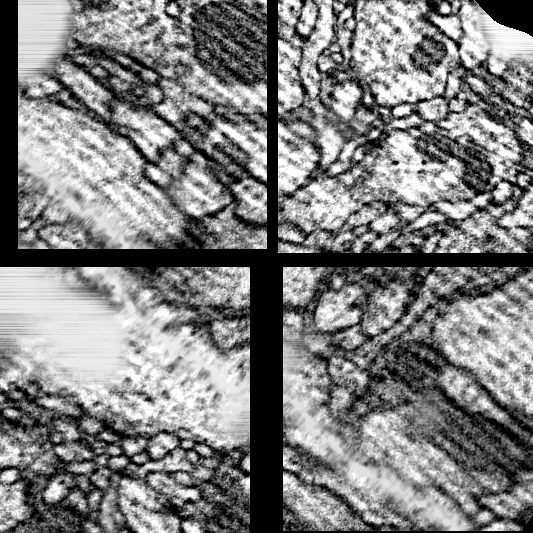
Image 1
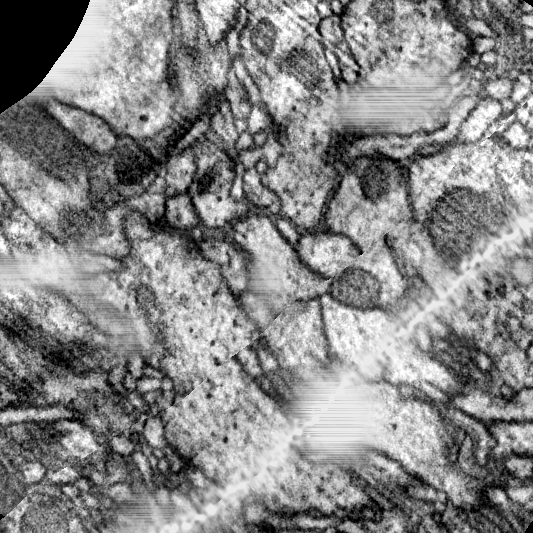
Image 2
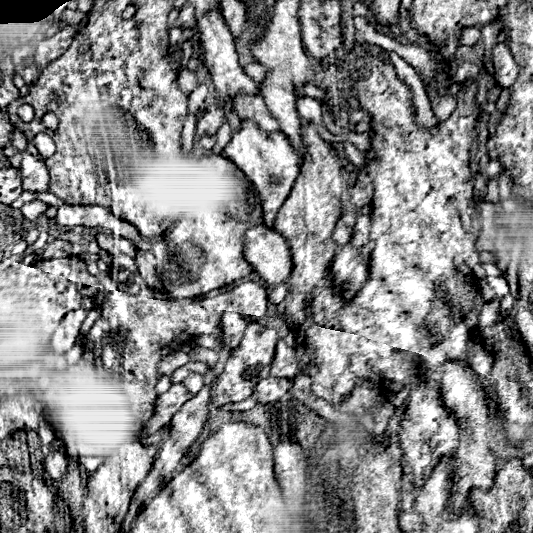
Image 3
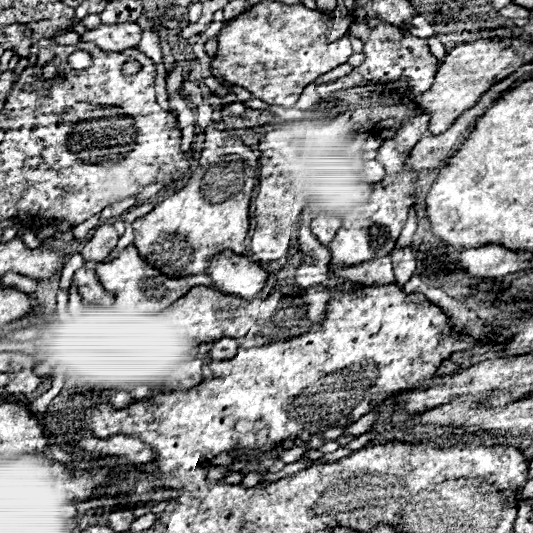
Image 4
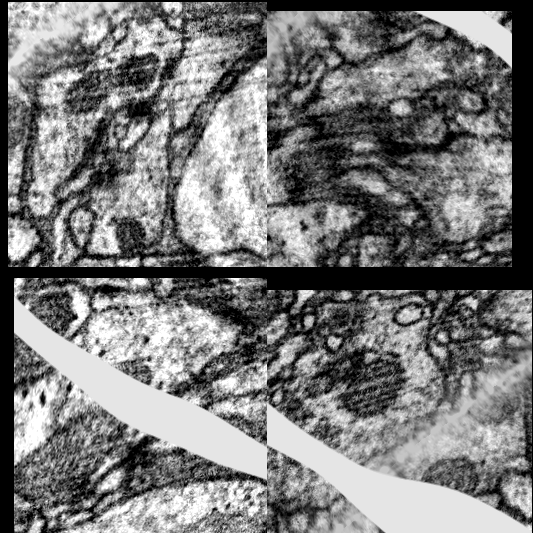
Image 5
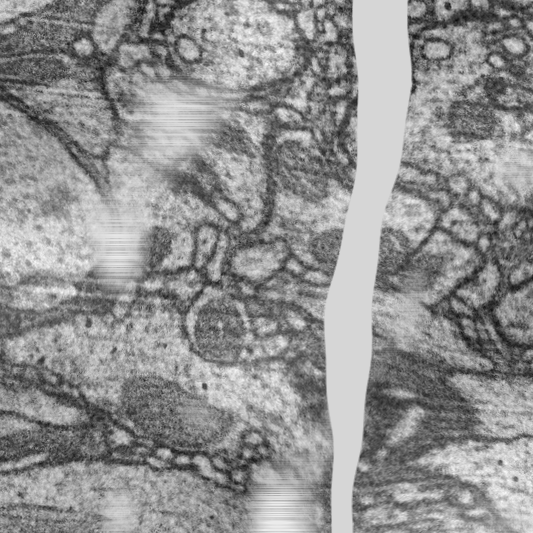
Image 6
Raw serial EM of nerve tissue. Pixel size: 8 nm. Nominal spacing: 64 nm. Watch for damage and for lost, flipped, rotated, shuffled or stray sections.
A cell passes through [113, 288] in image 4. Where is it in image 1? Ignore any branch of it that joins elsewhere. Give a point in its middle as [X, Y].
[197, 193]

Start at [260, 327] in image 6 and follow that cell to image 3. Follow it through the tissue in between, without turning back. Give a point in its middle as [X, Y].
[343, 234]

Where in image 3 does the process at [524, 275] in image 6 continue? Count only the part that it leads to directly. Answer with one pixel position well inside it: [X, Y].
[236, 11]

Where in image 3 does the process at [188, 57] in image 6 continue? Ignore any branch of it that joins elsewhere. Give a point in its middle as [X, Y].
[65, 336]

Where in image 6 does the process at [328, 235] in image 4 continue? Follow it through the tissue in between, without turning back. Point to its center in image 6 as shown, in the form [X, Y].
[207, 236]

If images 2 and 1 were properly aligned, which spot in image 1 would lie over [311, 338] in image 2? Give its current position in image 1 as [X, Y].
[199, 227]

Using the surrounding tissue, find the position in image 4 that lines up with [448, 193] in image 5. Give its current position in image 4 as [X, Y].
[187, 438]

